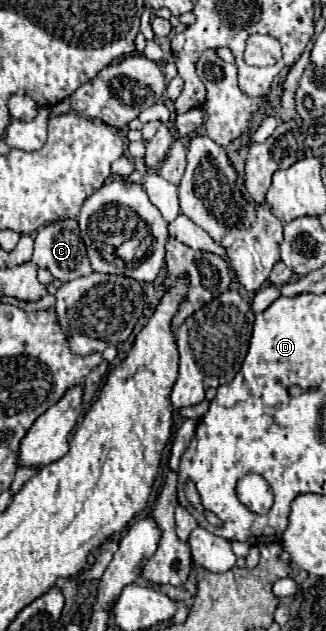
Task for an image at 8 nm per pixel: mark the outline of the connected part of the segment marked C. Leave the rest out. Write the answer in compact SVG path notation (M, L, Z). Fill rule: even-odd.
M73 218L59 220L59 222L47 224L41 230L37 230L35 252L33 252L31 262L39 268L47 268L53 274L53 278L57 278L61 282L69 282L69 280L81 278L81 276L89 276L91 266L89 266L89 258L87 258L87 252L85 252L83 238L79 234L77 220L73 220Z

